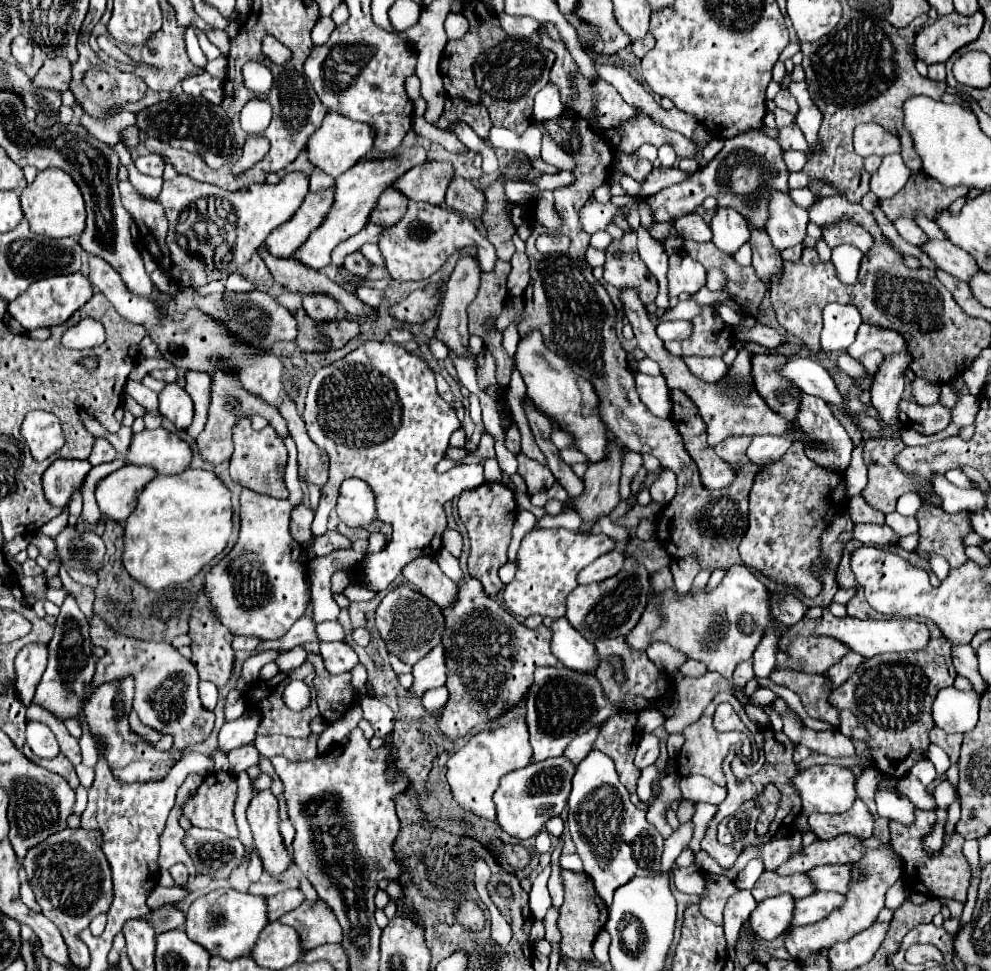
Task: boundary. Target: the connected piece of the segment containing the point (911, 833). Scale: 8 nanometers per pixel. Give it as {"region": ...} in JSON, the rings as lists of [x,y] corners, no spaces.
{"region":[[[917,811],[917,821],[911,827],[897,825],[897,821],[889,821],[893,849],[897,851],[897,855],[903,857],[903,863],[905,863],[903,879],[907,881],[911,891],[923,893],[929,899],[933,899],[933,897],[951,897],[951,899],[957,899],[957,901],[965,903],[969,881],[971,881],[971,865],[967,863],[967,859],[965,859],[965,855],[961,851],[965,839],[959,833],[955,833],[951,837],[949,845],[943,851],[927,855],[921,849],[921,837],[931,831],[933,823],[935,823],[935,811]]]}

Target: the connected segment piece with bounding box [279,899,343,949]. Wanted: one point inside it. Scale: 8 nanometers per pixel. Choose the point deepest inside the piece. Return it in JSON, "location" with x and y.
{"location":[317,925]}

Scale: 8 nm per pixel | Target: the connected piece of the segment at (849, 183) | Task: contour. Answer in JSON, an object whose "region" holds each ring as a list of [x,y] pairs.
{"region":[[[845,9],[837,27],[815,43],[801,43],[803,69],[807,75],[809,95],[823,113],[819,129],[819,147],[809,149],[807,163],[801,171],[789,175],[789,187],[807,187],[811,179],[821,179],[839,191],[847,201],[859,203],[869,191],[869,173],[863,169],[863,159],[853,151],[853,127],[857,123],[881,123],[887,131],[895,133],[901,141],[901,156],[911,171],[922,169],[922,161],[913,147],[913,137],[903,125],[903,105],[915,95],[941,99],[947,89],[945,81],[919,77],[915,69],[913,43],[917,29],[927,21],[919,15],[911,25],[895,29],[881,17],[871,17],[855,9]]]}

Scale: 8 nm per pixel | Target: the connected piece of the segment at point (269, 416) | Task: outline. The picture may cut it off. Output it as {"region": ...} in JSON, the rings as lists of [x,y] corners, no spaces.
{"region":[[[211,357],[211,365],[215,367],[215,371],[213,371],[213,375],[211,375],[211,383],[213,383],[213,387],[211,387],[211,405],[209,405],[207,425],[205,425],[205,429],[201,431],[201,435],[197,437],[197,445],[199,445],[201,457],[203,457],[205,461],[209,461],[209,463],[215,463],[215,465],[227,461],[227,459],[231,457],[231,453],[233,453],[231,431],[233,431],[235,423],[237,423],[241,417],[261,415],[261,417],[265,417],[265,419],[269,421],[269,425],[277,431],[277,435],[279,435],[281,439],[285,439],[285,435],[287,435],[287,423],[285,423],[285,419],[281,417],[281,413],[277,413],[279,409],[277,409],[277,407],[273,409],[273,405],[267,403],[267,401],[263,401],[259,395],[253,395],[253,393],[245,391],[245,387],[243,387],[241,381],[239,381],[239,375],[237,375],[235,371],[231,371],[231,369],[221,367],[221,359]]]}

